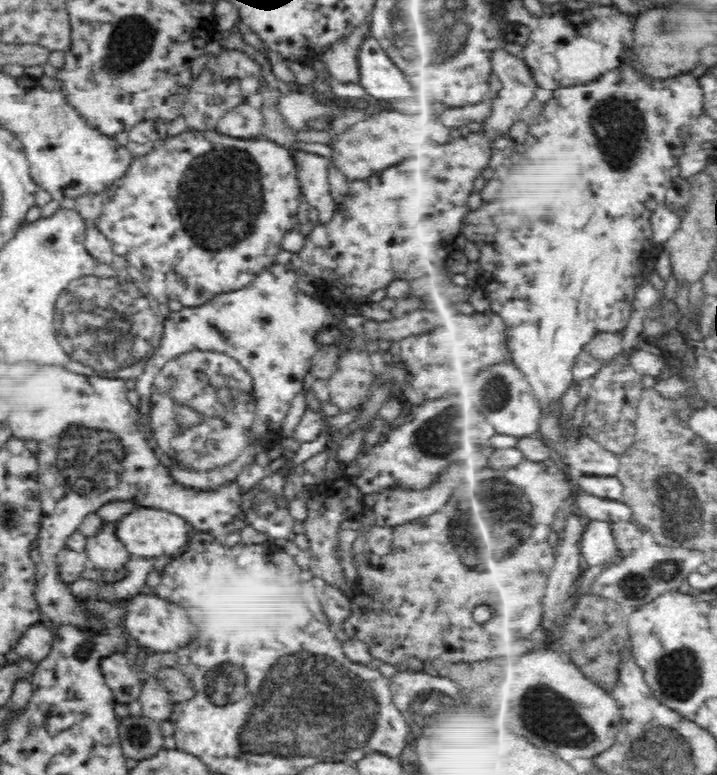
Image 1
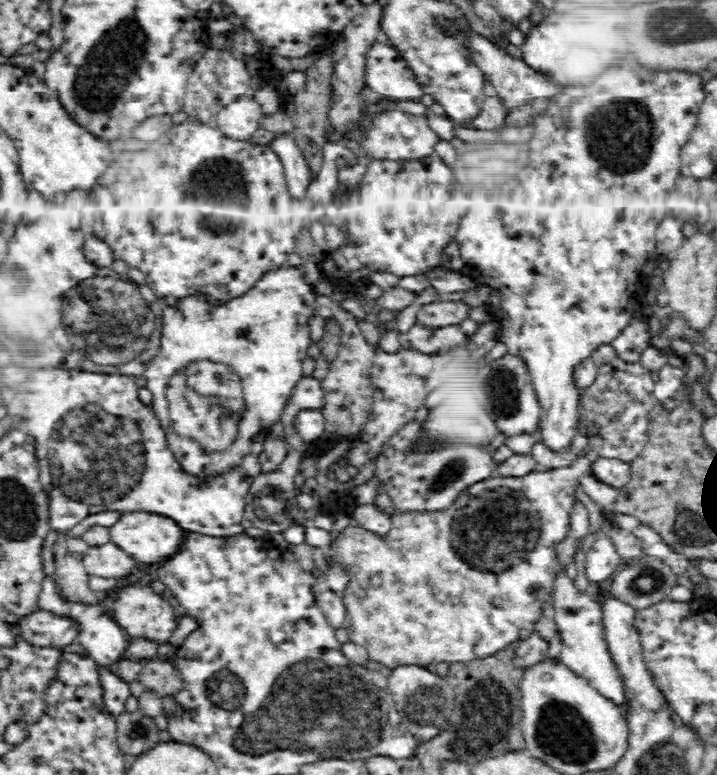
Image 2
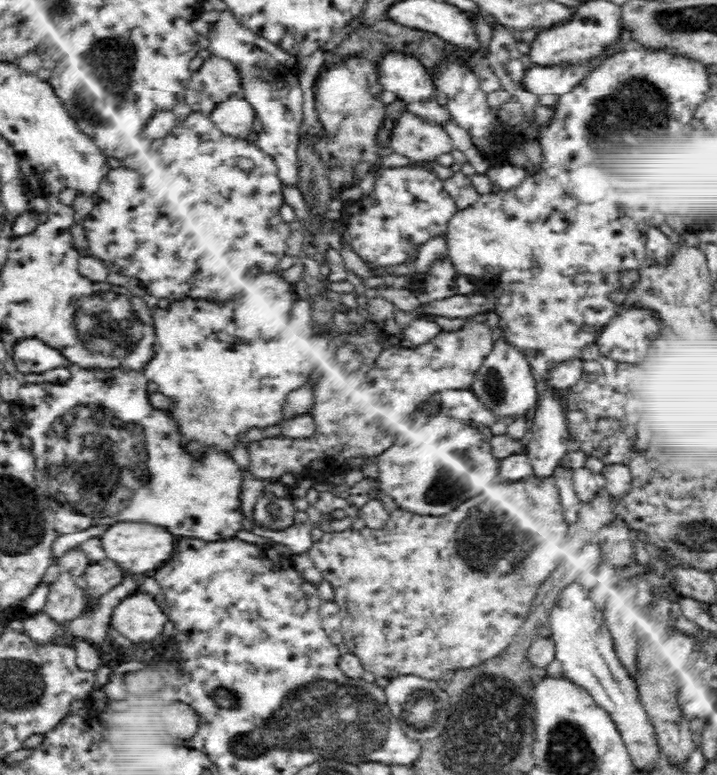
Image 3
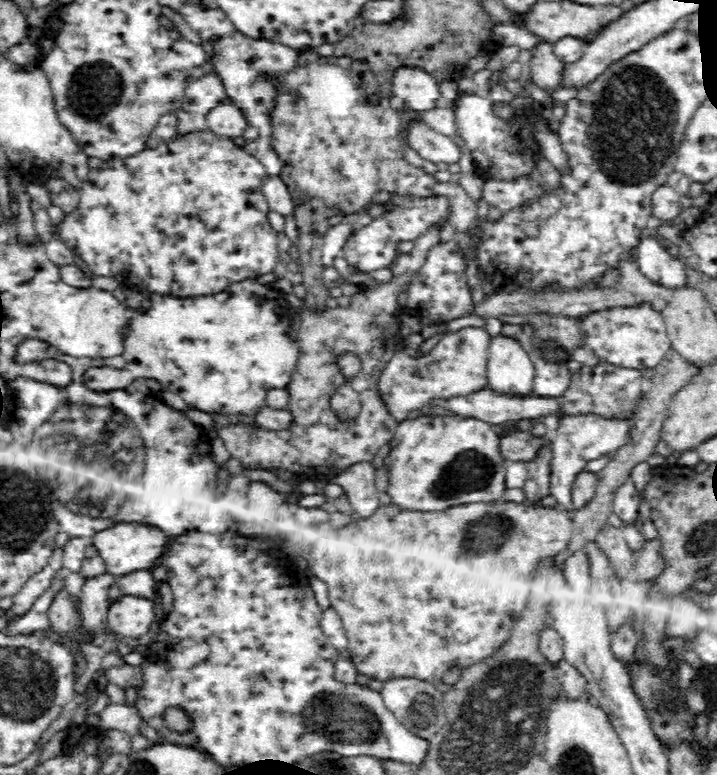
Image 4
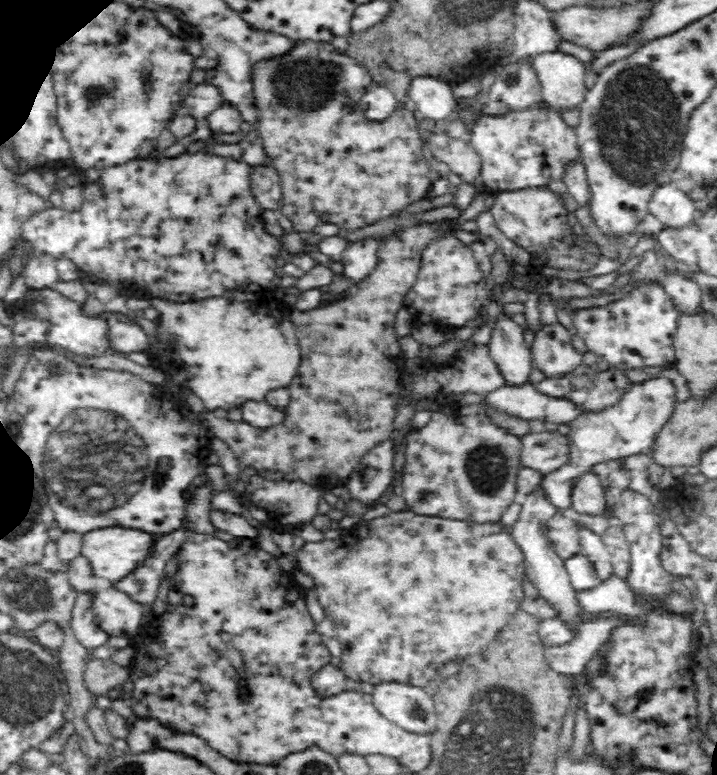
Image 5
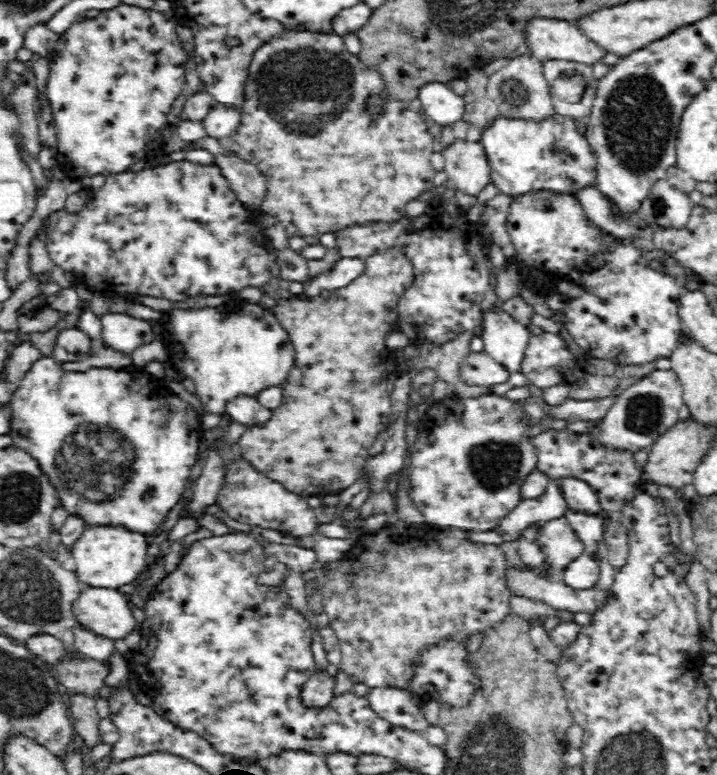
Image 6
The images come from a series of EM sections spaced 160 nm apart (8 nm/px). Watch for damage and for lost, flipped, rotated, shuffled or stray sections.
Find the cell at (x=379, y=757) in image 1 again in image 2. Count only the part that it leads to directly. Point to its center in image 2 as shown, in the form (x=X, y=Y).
(x=385, y=772)

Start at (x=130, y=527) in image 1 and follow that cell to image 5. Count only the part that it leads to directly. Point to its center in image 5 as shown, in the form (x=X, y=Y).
(x=115, y=552)

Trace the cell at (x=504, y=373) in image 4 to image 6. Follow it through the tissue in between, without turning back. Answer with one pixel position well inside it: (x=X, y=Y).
(x=506, y=340)

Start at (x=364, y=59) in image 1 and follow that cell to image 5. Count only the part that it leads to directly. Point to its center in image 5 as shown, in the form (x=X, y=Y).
(x=434, y=98)

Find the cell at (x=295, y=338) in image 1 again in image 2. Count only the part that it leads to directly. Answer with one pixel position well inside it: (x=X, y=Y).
(x=265, y=336)

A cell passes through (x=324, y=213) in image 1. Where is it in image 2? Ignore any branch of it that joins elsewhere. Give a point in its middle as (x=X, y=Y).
(x=298, y=173)

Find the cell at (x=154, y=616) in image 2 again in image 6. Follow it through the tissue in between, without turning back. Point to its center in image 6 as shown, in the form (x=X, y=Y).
(x=106, y=611)

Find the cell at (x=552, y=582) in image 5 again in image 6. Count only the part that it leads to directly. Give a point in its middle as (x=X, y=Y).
(x=533, y=556)

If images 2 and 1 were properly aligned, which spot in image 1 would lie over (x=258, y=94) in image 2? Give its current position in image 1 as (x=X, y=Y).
(x=262, y=98)

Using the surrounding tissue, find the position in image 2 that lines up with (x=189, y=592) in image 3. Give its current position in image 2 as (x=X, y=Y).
(x=189, y=588)

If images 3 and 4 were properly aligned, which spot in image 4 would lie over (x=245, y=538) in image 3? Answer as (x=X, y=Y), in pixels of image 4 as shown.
(x=247, y=534)

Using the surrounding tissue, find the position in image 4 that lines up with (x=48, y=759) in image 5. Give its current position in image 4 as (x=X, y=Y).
(x=53, y=760)

